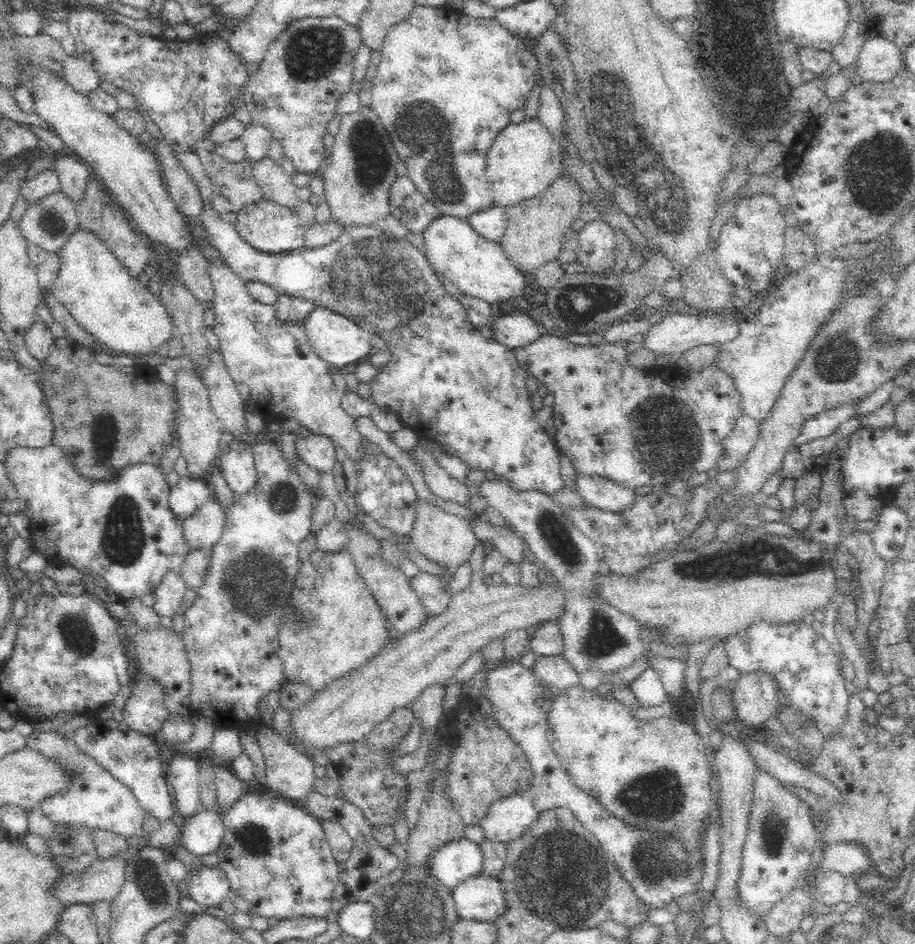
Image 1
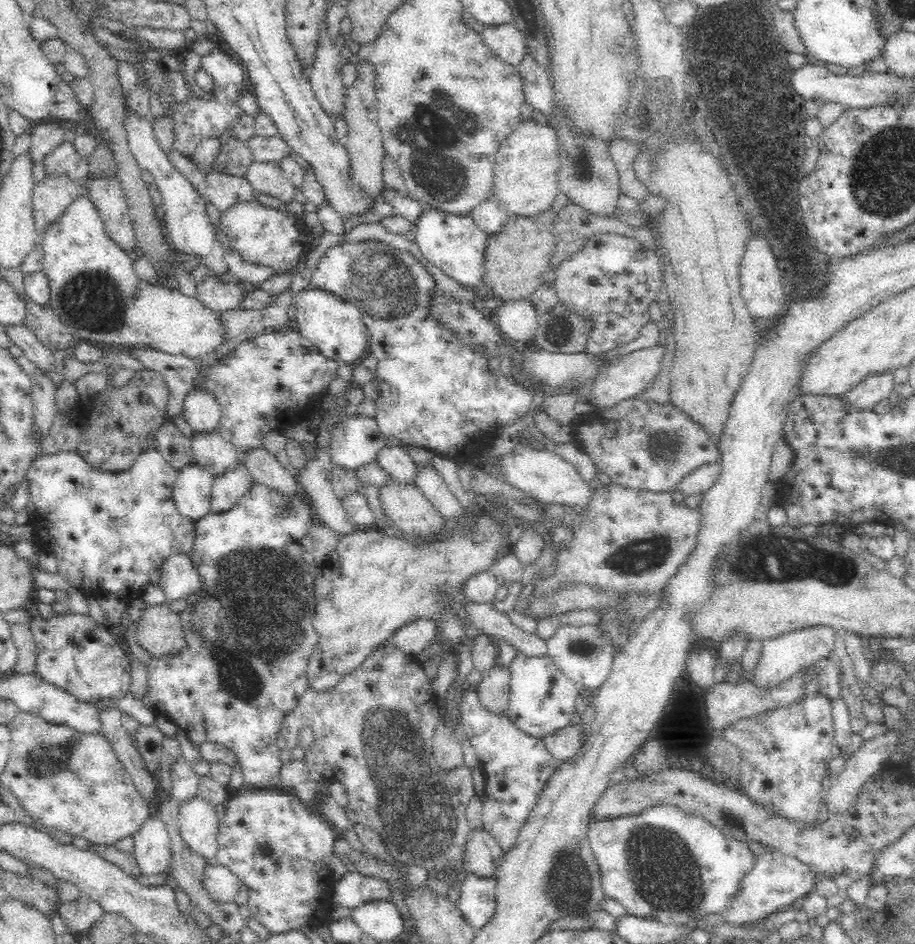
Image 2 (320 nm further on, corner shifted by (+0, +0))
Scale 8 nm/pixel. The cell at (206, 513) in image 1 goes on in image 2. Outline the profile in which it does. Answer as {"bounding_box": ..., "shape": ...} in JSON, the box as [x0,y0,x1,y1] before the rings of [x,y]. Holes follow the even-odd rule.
{"bounding_box":[210,465,253,514],"shape":[[[244,465],[238,470],[226,472],[226,475],[213,476],[210,489],[210,513],[222,514],[230,510],[246,490],[250,488],[253,478]]]}

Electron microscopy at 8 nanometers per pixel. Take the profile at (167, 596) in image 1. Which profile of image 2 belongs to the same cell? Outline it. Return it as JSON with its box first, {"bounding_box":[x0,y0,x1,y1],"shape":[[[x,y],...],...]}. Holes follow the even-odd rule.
{"bounding_box":[159,554,200,603],"shape":[[[187,554],[170,556],[159,569],[159,586],[164,592],[167,603],[188,600],[200,588],[198,573]]]}

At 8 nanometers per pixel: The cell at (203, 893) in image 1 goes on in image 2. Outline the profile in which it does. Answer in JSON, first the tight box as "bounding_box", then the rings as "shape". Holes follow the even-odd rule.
{"bounding_box":[202,863,241,903],"shape":[[[211,863],[202,872],[202,886],[212,900],[226,903],[235,900],[241,884],[226,867]]]}

